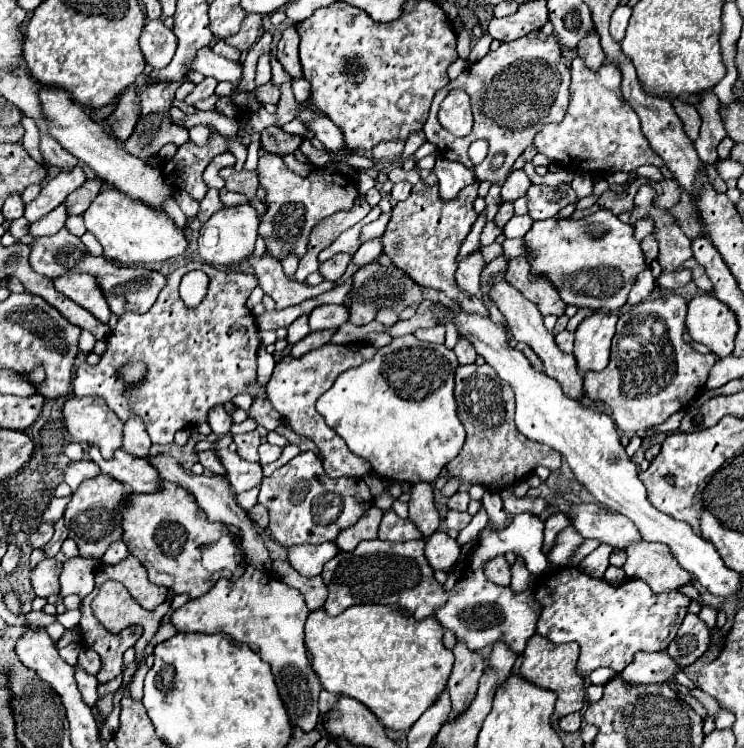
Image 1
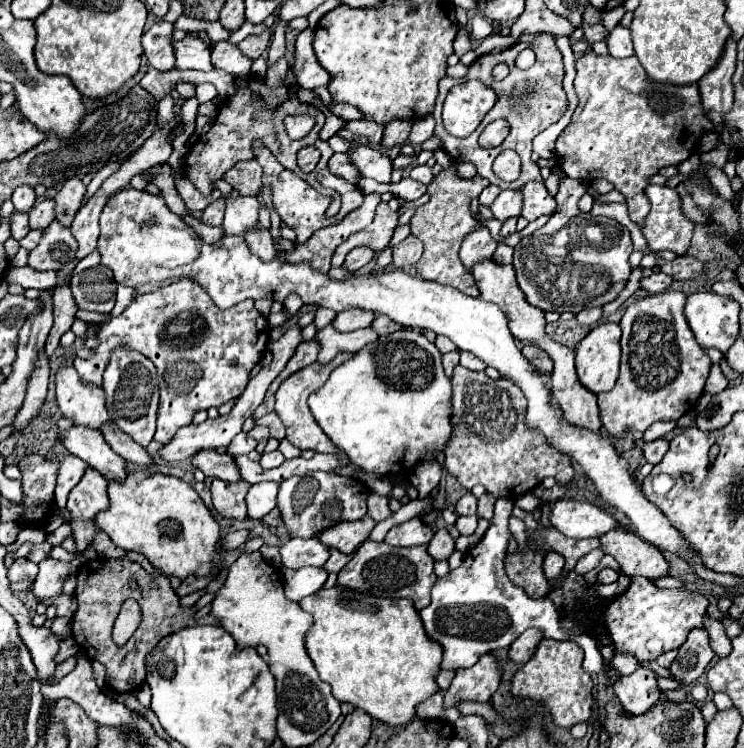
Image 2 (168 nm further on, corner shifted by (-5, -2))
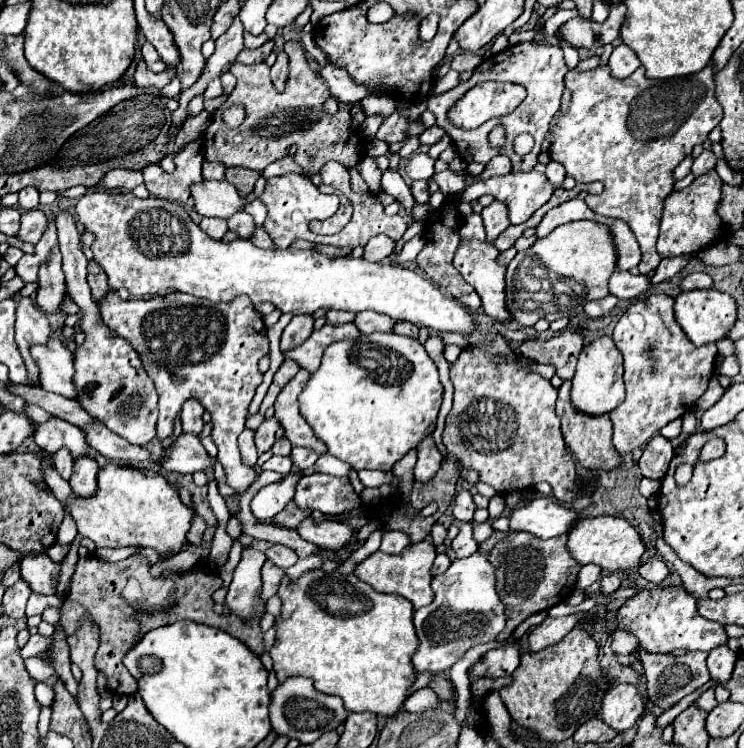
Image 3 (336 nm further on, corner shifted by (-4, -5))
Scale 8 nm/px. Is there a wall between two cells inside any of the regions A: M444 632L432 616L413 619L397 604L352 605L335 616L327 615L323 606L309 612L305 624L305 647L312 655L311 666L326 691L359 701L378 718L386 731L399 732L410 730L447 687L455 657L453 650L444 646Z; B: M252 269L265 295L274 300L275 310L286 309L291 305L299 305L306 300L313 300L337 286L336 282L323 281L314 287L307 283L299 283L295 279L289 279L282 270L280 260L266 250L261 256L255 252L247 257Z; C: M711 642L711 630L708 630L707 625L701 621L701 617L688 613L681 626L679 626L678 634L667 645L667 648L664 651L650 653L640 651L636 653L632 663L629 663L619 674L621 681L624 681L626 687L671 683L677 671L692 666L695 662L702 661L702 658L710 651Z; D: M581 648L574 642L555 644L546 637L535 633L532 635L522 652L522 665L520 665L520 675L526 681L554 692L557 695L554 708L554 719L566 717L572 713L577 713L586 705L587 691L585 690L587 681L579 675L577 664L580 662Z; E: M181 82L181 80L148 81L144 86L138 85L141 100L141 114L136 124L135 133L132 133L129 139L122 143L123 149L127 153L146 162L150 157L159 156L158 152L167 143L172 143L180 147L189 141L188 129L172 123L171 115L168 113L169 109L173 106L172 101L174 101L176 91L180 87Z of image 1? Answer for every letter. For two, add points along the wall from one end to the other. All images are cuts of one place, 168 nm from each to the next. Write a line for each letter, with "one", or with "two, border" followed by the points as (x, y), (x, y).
A: one
B: one
C: two, border (665, 650), (673, 660), (682, 668)
D: one
E: one

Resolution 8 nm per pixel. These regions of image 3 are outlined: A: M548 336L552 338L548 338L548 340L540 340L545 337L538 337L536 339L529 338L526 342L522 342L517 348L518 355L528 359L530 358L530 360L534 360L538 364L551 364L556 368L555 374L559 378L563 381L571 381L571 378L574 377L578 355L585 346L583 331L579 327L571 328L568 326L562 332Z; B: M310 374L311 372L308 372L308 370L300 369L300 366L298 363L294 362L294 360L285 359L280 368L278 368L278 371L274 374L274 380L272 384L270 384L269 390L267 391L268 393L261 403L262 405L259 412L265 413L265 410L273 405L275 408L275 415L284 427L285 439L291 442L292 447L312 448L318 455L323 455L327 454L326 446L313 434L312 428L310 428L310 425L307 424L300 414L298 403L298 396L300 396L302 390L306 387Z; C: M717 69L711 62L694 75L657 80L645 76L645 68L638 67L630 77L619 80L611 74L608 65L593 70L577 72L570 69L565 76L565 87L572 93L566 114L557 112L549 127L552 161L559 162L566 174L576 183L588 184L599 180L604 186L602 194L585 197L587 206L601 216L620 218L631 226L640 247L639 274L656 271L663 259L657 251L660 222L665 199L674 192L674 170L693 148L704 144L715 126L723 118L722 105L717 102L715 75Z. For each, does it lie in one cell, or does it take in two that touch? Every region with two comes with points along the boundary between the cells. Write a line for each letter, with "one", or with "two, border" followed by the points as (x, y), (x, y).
A: one
B: two, border (301, 369), (279, 391), (273, 405)
C: one

